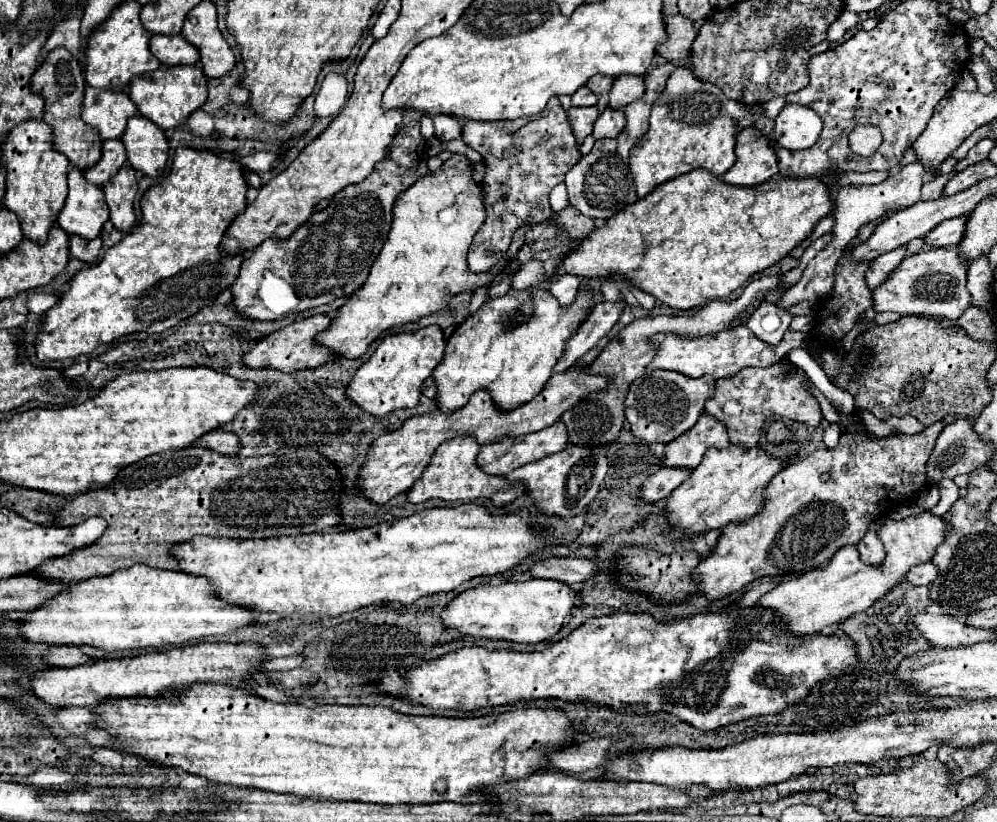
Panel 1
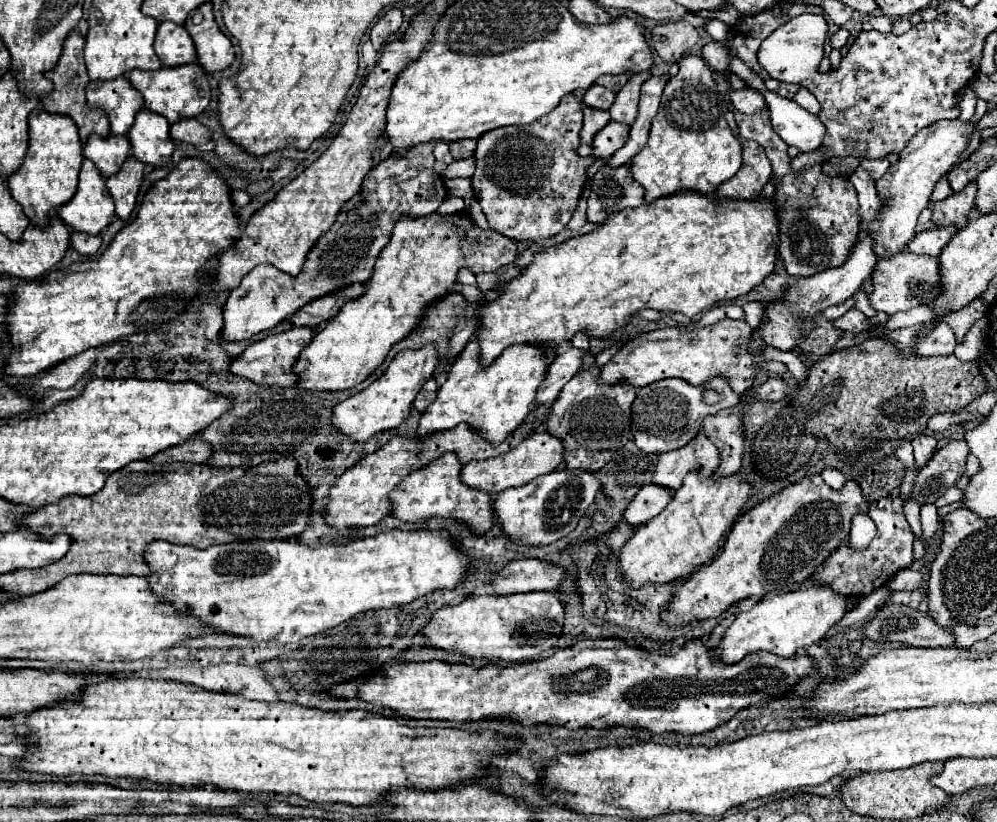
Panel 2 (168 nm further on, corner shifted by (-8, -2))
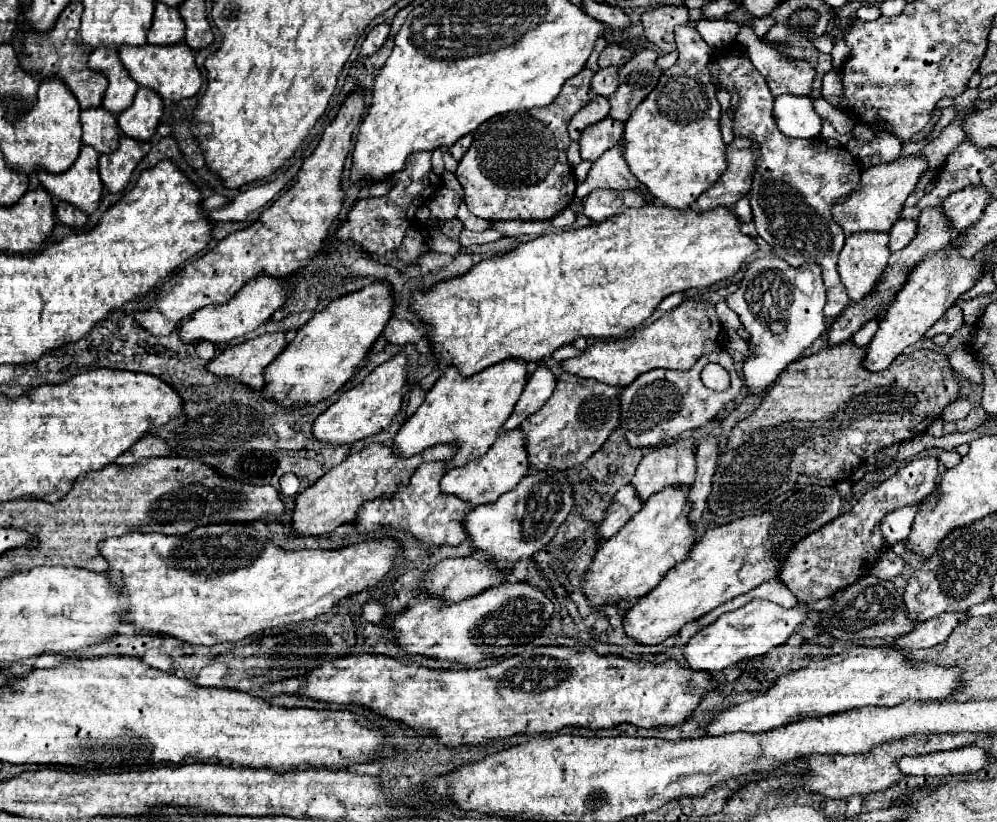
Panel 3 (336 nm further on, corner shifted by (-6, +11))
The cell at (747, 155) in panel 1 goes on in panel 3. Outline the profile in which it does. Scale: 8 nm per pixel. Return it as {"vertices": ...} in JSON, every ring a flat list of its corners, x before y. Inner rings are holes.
{"vertices":[[733,140,727,146,727,168,719,176,719,180,699,196,695,208,699,212,713,210,717,206,731,208,741,196,751,190,751,174,755,168,755,152,757,148,745,140]]}

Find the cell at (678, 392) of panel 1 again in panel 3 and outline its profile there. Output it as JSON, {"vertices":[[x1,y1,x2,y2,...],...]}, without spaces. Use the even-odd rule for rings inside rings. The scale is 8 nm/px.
{"vertices":[[723,350,723,352,711,352,707,356,701,356,693,368,689,370,651,370,643,376,639,376,633,384,625,386,621,392,621,418,619,418,619,428,625,432,627,442,633,448,653,448,653,446,663,446,675,438,681,438,683,434,709,424,727,402,735,400,743,388,741,378,735,372,733,358],[709,362,715,362,723,366,729,372,731,386,729,390,715,392,703,386,699,372,703,366]]}

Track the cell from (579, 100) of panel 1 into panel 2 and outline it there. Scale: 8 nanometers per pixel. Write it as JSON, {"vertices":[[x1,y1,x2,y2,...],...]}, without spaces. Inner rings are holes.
{"vertices":[[593,85,585,91,585,97,583,97,583,103,587,107,593,107,593,109,609,109,613,105,613,99,615,99,615,93,601,87,601,85]]}

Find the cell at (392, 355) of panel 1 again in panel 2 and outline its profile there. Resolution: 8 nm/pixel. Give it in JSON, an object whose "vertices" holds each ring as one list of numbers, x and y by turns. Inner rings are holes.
{"vertices":[[427,343,421,349,403,349,391,359,389,367,379,379,375,379,367,389,349,397,347,401,339,403,333,409,333,425,345,435,349,435,353,441,367,441,371,435,379,431,399,427,401,421,409,417,411,405,419,389,429,377,433,377,437,365,439,365,439,355,435,343]]}

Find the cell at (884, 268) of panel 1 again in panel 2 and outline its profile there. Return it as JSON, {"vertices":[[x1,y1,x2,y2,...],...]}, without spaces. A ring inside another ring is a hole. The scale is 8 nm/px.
{"vertices":[[937,121,925,129,921,129,909,145,901,151,899,163,891,165,889,173,877,181,877,189,881,197,889,197,885,201,885,211,881,211,879,221,871,223,871,237,875,237,875,253,879,259,893,257,895,253,905,251,905,245,913,241,917,217,927,207,935,183,949,173,949,169,959,161,961,153,969,145,969,137,975,131,977,123,973,121]]}

